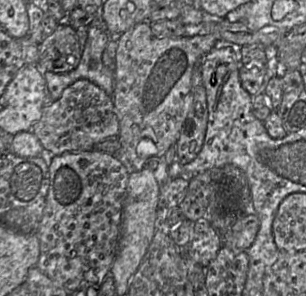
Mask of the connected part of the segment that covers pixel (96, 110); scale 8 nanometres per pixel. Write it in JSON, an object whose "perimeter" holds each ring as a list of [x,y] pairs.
{"perimeter":[[[80,79],[68,86],[58,100],[44,106],[40,120],[31,131],[48,155],[57,156],[90,151],[99,142],[118,137],[119,122],[112,97],[89,80]]]}

